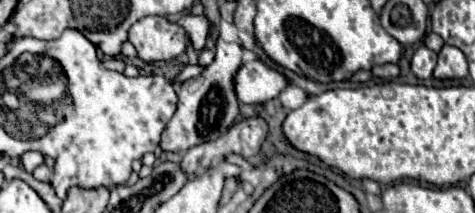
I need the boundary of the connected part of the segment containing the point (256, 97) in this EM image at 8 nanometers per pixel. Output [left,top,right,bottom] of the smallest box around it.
[234,59,290,103]

